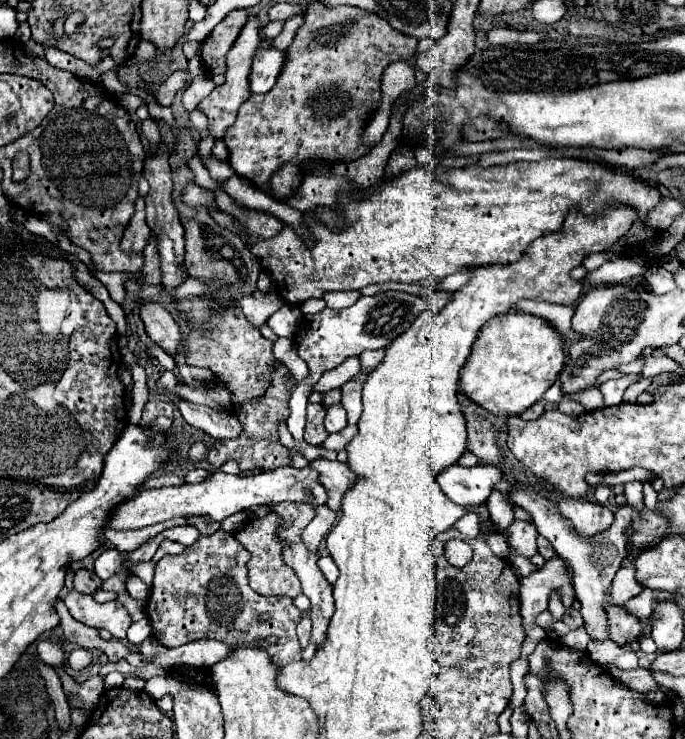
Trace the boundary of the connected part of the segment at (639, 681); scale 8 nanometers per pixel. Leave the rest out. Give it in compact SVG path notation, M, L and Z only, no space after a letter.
M609 665L607 667L611 676L624 682L627 687L640 693L657 691L659 686L651 675L651 672L642 667L632 671L620 671L616 667Z

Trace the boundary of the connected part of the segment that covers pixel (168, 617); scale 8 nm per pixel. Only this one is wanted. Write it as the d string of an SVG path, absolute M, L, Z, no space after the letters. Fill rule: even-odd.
M218 529L212 535L200 535L198 541L190 547L186 547L180 555L164 555L156 563L156 575L152 583L152 593L148 599L148 617L152 623L152 635L166 647L178 647L188 641L196 639L218 639L224 641L230 647L254 643L254 639L262 641L264 649L272 657L272 661L278 667L284 667L288 663L302 659L302 649L298 645L296 625L302 617L302 613L294 607L292 599L288 597L264 597L258 595L248 585L248 573L246 573L246 561L248 551L224 529ZM268 613L270 619L262 621L260 615ZM268 637L276 637L276 643L268 643Z

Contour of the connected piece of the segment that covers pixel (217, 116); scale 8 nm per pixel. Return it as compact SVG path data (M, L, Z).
M256 15L248 17L248 21L246 21L246 25L242 27L238 39L234 41L232 49L230 49L228 55L226 55L226 65L228 65L228 67L226 67L226 73L224 73L226 83L220 85L220 87L216 87L216 89L214 89L208 97L204 97L204 99L200 101L200 105L198 105L198 107L206 113L206 117L208 117L212 137L224 137L226 129L236 121L238 107L240 107L240 105L242 105L242 103L252 95L248 83L250 83L250 73L252 73L254 53L256 53L260 41L262 41L262 37L260 37L260 29L262 29L260 19L258 19Z

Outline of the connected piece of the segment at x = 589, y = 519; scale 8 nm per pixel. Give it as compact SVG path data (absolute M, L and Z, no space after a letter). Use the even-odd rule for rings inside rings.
M560 501L560 513L572 521L572 527L582 537L594 537L600 531L606 531L612 521L614 513L608 507L590 501Z

